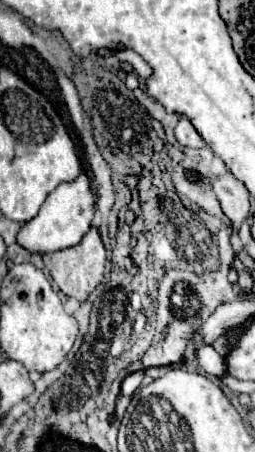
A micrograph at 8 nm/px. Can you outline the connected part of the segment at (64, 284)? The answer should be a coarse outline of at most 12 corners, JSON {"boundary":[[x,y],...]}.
{"boundary":[[91,228],[77,246],[43,254],[65,296],[85,302],[103,282],[105,248]]}

